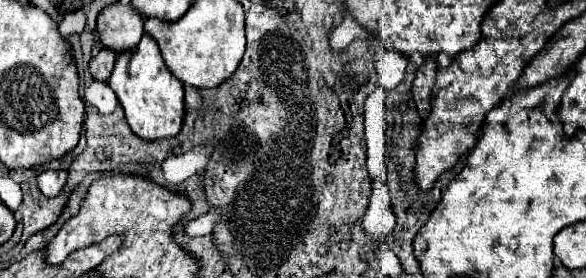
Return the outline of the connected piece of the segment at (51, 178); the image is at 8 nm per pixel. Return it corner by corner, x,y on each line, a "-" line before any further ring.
47,169
37,177
37,183
39,183
39,189
43,195
55,197
63,189
65,179
67,179
65,169

